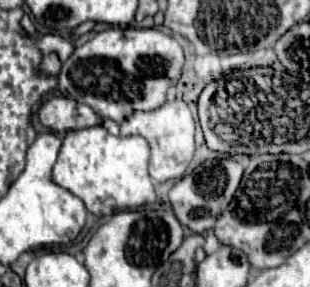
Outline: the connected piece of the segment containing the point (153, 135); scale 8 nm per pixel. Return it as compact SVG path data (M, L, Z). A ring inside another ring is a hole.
M167 98L163 106L149 112L133 112L121 122L121 136L139 134L147 138L151 146L151 160L149 160L149 176L155 182L167 182L181 178L193 158L195 152L195 120L191 116L189 106L179 98Z

